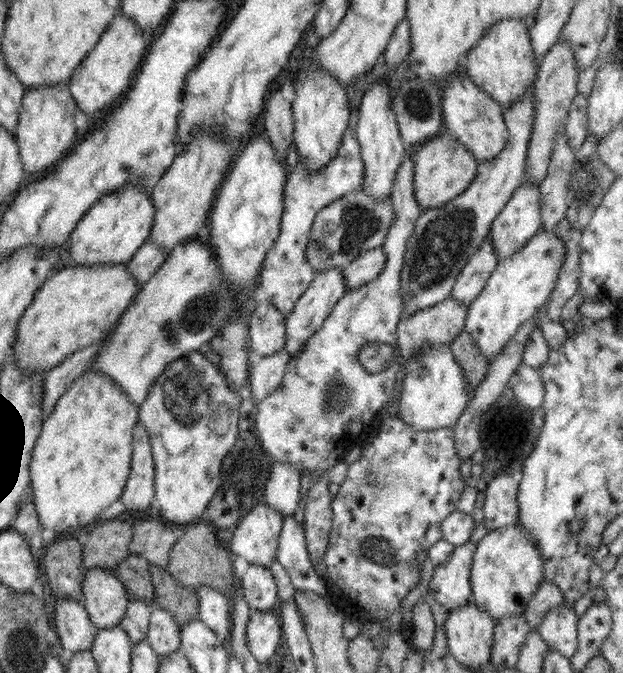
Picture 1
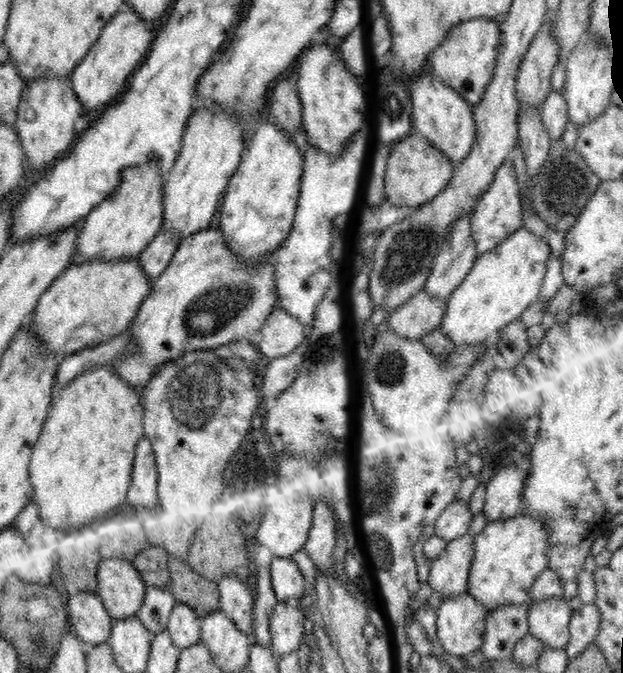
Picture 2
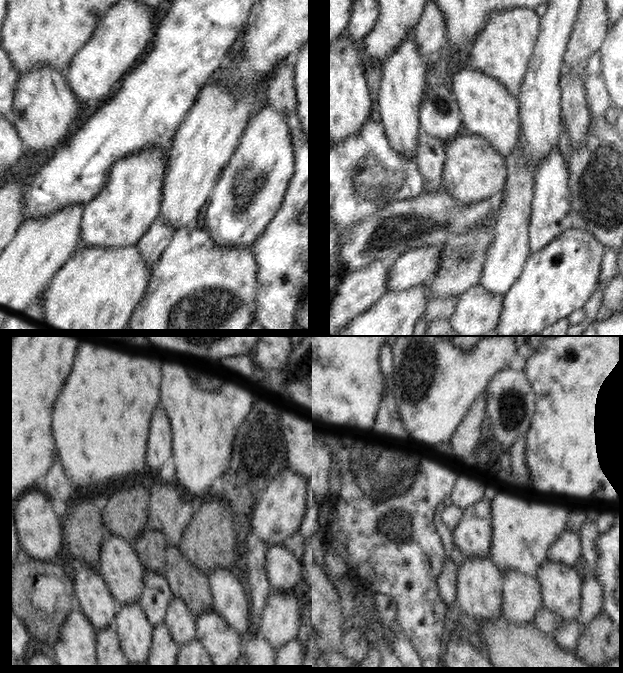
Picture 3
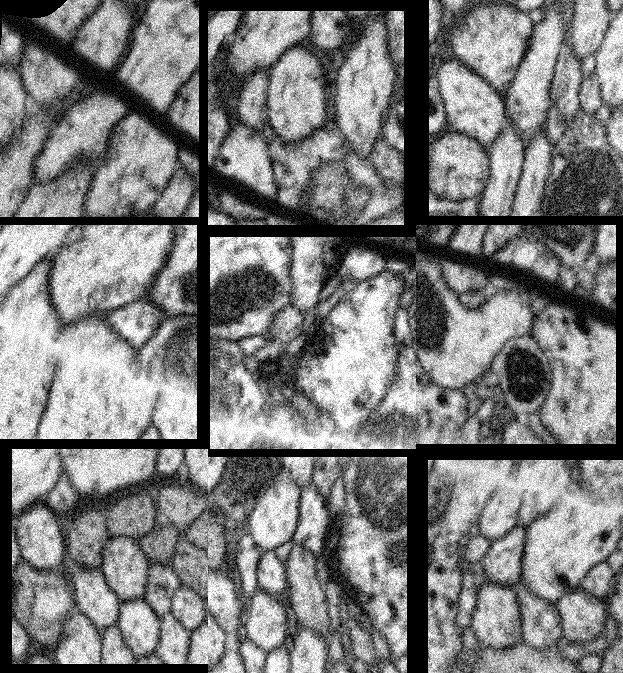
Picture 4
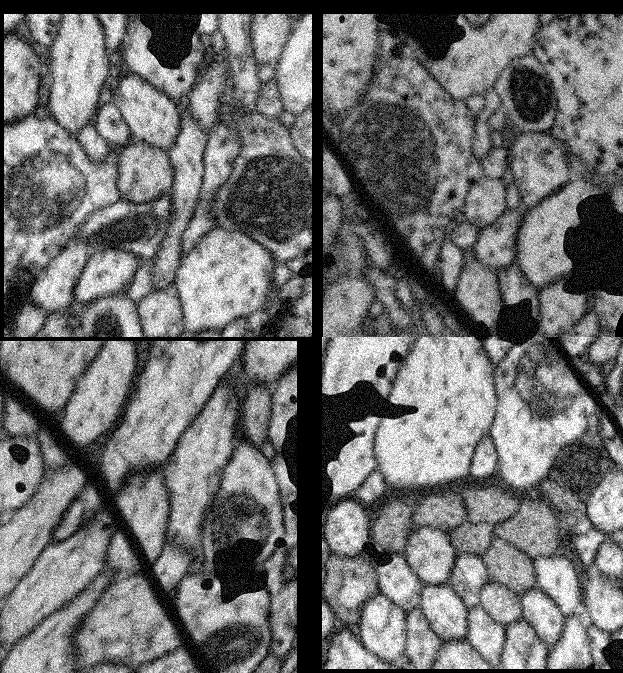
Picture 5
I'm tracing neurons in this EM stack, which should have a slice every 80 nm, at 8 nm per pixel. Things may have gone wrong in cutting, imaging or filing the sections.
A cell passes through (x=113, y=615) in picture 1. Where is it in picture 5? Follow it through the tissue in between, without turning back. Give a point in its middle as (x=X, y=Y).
(x=430, y=553)

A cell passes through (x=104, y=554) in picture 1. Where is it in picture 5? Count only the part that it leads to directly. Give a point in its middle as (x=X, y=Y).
(x=444, y=511)

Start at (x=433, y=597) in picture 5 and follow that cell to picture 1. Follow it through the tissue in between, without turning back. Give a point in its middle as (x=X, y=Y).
(x=112, y=650)

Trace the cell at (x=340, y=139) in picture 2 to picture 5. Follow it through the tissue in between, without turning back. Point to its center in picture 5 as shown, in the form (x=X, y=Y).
(x=11, y=89)

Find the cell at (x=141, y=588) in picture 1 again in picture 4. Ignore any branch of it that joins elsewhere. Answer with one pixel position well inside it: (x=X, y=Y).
(x=160, y=545)

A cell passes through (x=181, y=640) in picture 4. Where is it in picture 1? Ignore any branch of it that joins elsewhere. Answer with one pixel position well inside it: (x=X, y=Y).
(x=145, y=663)

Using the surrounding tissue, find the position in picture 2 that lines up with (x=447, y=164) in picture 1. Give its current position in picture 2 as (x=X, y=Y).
(x=414, y=168)

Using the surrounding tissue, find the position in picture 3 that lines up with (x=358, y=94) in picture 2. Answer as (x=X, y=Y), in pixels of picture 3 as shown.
(x=364, y=99)

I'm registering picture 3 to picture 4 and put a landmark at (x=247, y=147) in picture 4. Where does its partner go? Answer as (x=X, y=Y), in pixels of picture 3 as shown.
(x=275, y=120)

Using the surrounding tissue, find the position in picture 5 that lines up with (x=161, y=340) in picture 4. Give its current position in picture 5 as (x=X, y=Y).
(x=512, y=358)

